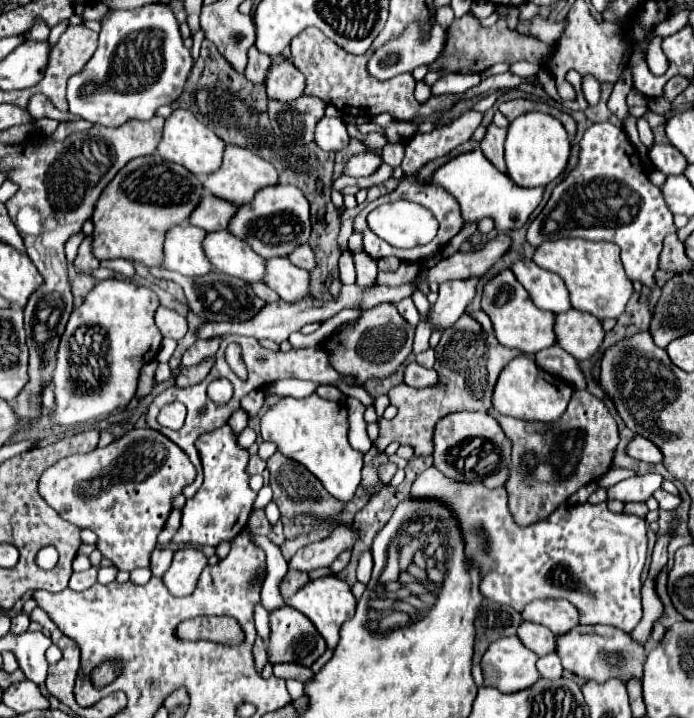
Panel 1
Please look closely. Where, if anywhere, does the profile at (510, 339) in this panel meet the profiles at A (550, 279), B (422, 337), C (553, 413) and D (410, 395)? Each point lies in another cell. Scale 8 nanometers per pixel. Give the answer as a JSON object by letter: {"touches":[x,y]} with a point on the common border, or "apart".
{"A":{"touches":[529,295]},"B":"apart","C":{"touches":[526,354]},"D":{"touches":[504,345]}}

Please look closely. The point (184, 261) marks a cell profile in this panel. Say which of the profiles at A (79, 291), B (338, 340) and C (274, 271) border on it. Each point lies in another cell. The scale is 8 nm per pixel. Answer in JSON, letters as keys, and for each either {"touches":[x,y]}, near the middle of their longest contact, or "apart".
{"A":"apart","B":"apart","C":"apart"}

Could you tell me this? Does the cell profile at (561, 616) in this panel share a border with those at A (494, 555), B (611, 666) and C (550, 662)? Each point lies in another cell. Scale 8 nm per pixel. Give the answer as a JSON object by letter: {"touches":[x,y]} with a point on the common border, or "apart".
{"A":{"touches":[556,598]},"B":{"touches":[568,630]},"C":"apart"}

